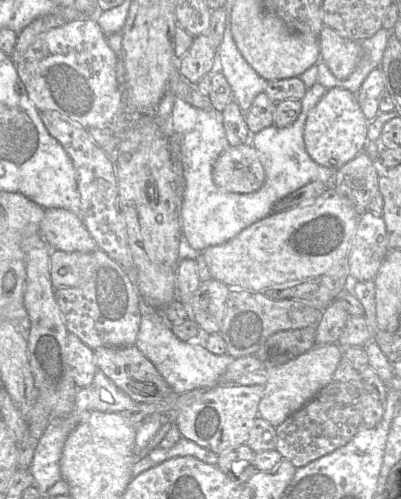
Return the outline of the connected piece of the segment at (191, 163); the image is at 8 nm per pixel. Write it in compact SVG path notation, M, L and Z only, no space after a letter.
M175 98L171 113L171 132L178 138L185 180L185 190L180 210L181 231L194 251L202 252L207 247L220 245L231 240L243 229L271 214L273 205L279 199L310 182L332 182L333 186L333 177L336 171L317 164L306 151L303 138L306 118L307 116L300 116L299 114L297 119L289 126L280 128L271 125L255 133L251 139L251 144L258 152L265 172L263 185L257 191L251 193L224 192L216 187L212 179L214 163L219 155L230 146L223 126L222 113L213 108L208 110L198 109L181 98Z

